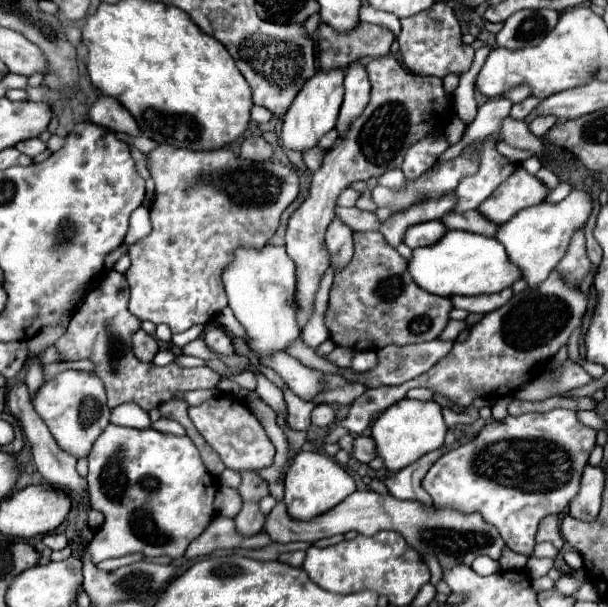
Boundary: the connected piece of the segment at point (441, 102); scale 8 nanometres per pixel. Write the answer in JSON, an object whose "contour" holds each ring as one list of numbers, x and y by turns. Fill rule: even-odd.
{"contour":[[394,56,372,58,366,64,366,72,372,84,372,94,366,110,350,126,350,130,336,140,330,154,326,156,326,162,322,164,322,170,316,170,312,174,310,196,290,216,288,222,286,252,298,268,300,286,296,294,296,304,300,310,298,322,302,322,302,326,312,314,312,302,318,282,324,270,330,266,330,252,324,244,324,232,336,216,334,208,340,192,350,188,354,182,380,178,388,170,400,168,404,162,404,154,412,144,430,136,436,128,446,128,446,124,454,116,454,108,450,96,444,92,442,78,410,74,398,64]]}

